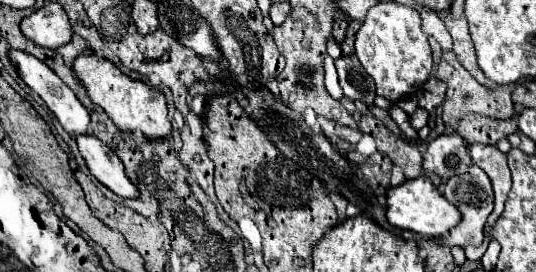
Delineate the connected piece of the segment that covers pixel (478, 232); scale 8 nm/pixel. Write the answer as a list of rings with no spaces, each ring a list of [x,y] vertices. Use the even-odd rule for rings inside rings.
[[[471,165],[471,169],[465,173],[465,175],[459,175],[459,177],[451,177],[445,185],[445,197],[449,197],[449,201],[459,207],[461,211],[461,221],[457,223],[457,227],[451,229],[451,233],[443,239],[445,245],[453,247],[453,245],[459,245],[459,247],[467,247],[467,245],[481,245],[483,243],[483,227],[487,223],[487,217],[491,215],[493,211],[493,189],[491,189],[491,181],[487,177],[487,173],[477,167],[477,165]]]

